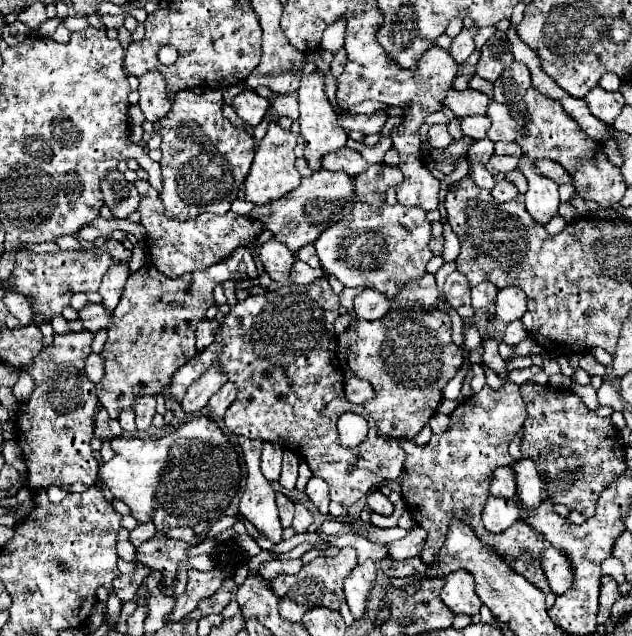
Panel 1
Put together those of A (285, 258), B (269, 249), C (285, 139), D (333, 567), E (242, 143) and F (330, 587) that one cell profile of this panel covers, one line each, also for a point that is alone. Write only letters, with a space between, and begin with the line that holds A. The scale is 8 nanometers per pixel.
A B
C
D F
E

